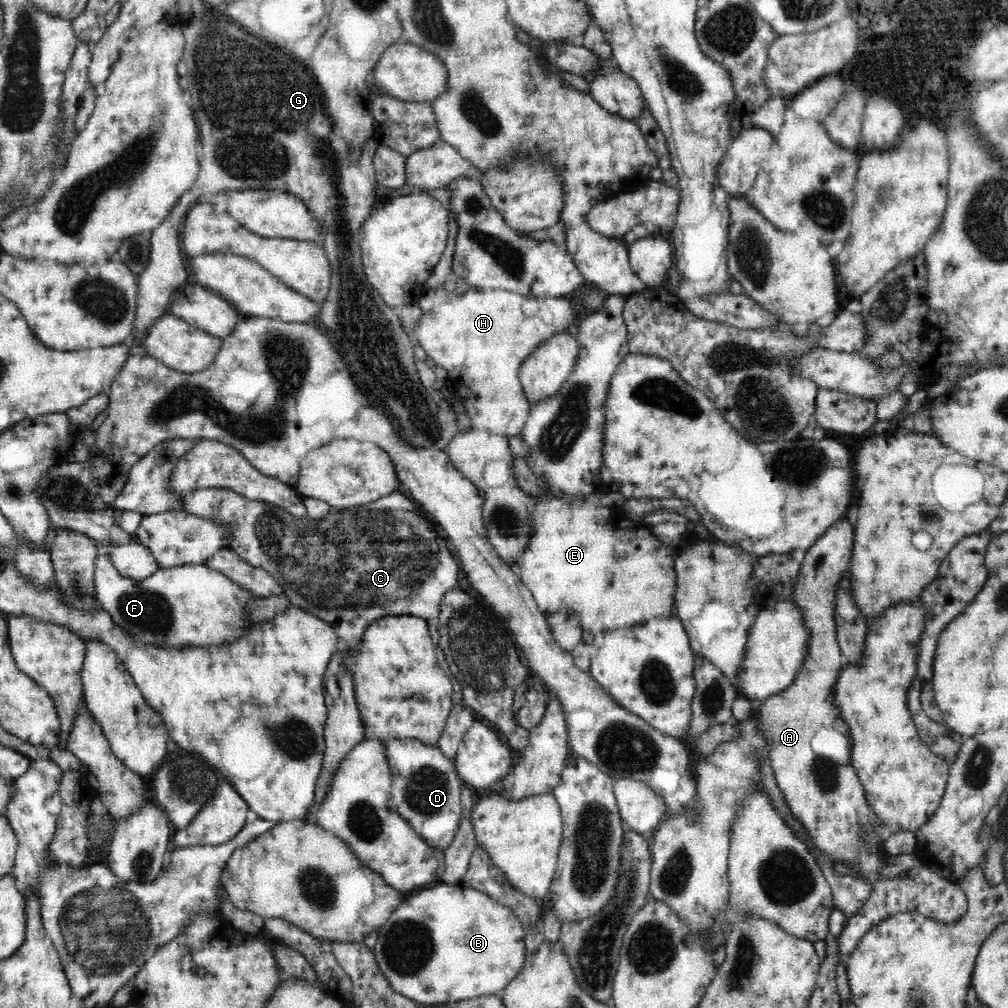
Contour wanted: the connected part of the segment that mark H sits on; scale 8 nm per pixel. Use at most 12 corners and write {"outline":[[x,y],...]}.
{"outline":[[470,292],[413,336],[472,426],[516,437],[531,411],[520,364],[574,331],[564,296]]}

